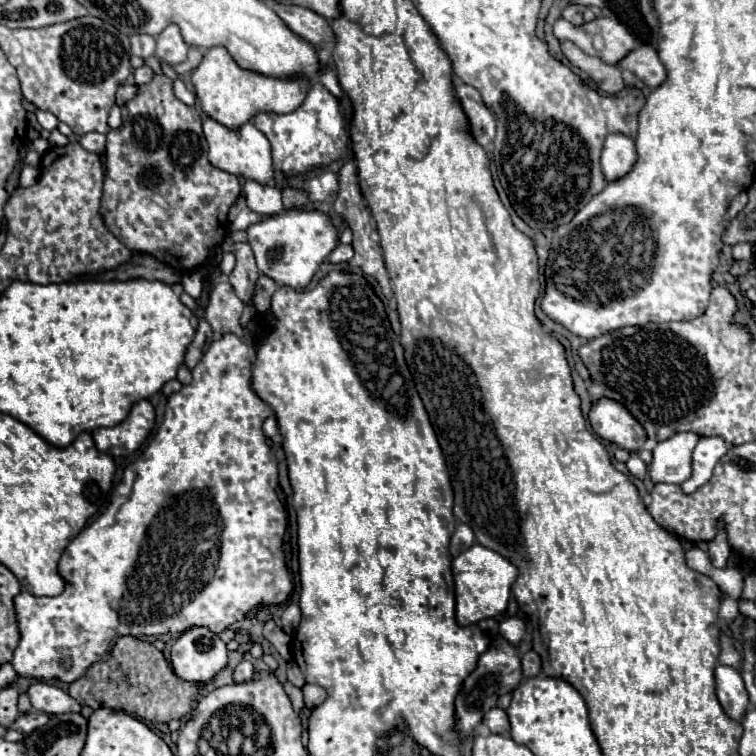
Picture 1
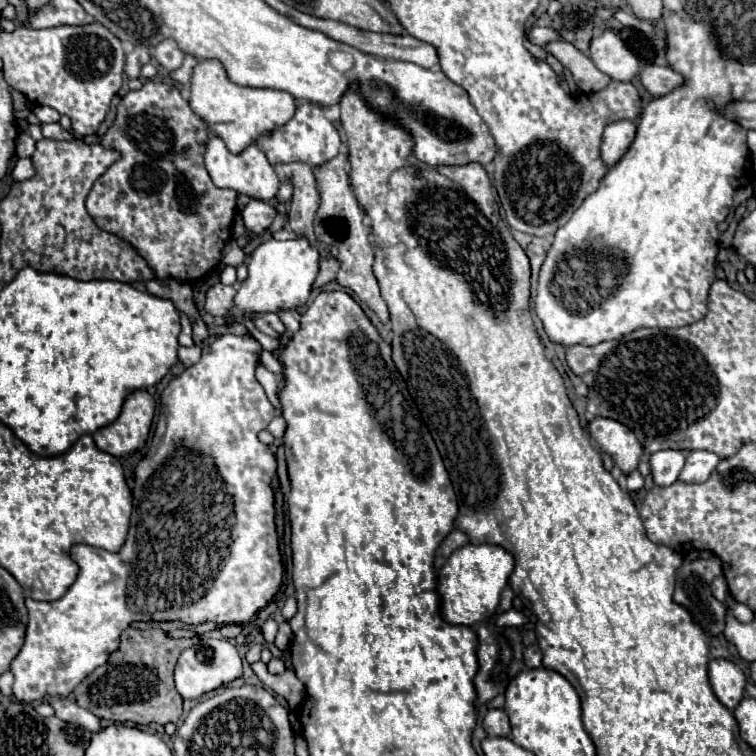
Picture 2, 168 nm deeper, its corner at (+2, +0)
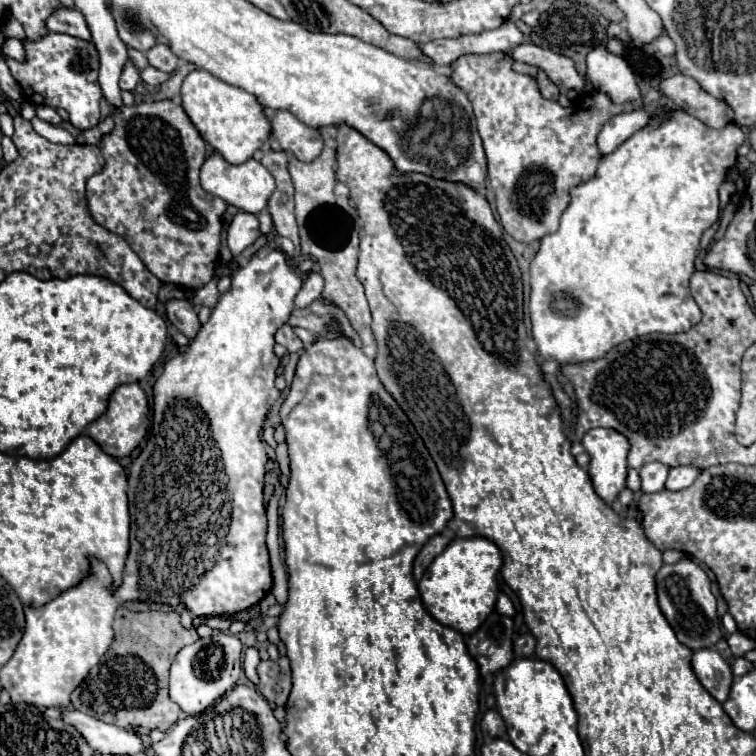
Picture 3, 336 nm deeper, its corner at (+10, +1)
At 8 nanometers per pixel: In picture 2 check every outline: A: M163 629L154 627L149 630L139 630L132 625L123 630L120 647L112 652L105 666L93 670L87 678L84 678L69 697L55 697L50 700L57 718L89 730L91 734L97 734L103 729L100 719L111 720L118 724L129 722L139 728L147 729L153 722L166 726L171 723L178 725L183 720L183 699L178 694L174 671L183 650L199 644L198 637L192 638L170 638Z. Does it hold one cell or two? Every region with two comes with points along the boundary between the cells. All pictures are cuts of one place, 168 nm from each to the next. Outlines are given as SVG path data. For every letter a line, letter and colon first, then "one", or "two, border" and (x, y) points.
A: two, border (72, 696), (82, 707), (100, 718)

